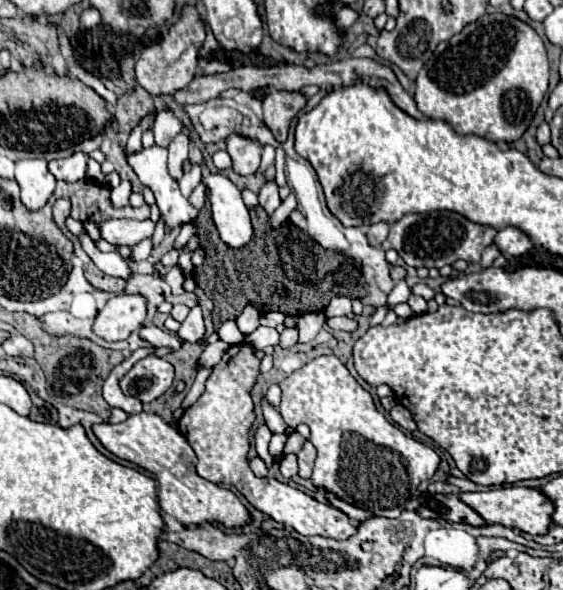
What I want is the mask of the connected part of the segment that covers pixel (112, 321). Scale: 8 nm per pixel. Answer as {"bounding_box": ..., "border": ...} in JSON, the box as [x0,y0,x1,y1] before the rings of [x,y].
{"bounding_box":[92,294,146,342],"border":[[[118,294],[106,302],[106,306],[98,312],[92,330],[112,342],[126,340],[134,330],[140,330],[146,318],[146,300],[142,296]]]}

